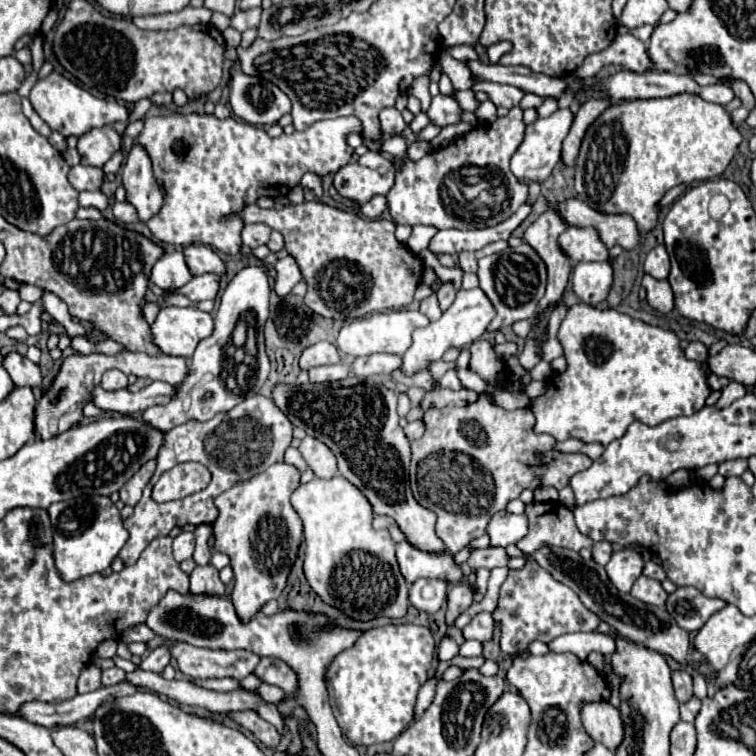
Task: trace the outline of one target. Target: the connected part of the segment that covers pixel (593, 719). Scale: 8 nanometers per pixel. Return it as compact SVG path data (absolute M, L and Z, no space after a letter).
M597 702L597 704L585 704L583 712L583 726L587 734L595 740L607 746L609 750L617 750L621 744L621 738L625 734L621 726L621 712L613 708L609 702Z

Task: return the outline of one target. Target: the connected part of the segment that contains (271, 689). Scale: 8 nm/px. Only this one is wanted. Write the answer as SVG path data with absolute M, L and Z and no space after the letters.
M261 684L257 690L255 690L263 700L267 700L267 702L273 702L273 704L277 704L277 702L281 702L283 700L283 696L285 696L285 692L281 690L281 688L277 688L277 686L271 686L271 684Z

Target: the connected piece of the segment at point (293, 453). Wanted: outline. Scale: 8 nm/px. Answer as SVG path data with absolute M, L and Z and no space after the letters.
M289 448L289 450L285 452L285 462L289 462L291 466L297 466L299 472L305 472L305 470L307 470L307 464L305 464L305 460L301 458L301 454L299 454L297 448Z

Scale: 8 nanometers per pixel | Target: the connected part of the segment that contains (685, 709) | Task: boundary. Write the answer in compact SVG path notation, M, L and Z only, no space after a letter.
M691 698L689 702L681 704L681 720L693 722L695 716L699 714L699 710L701 710L701 700L699 698Z

